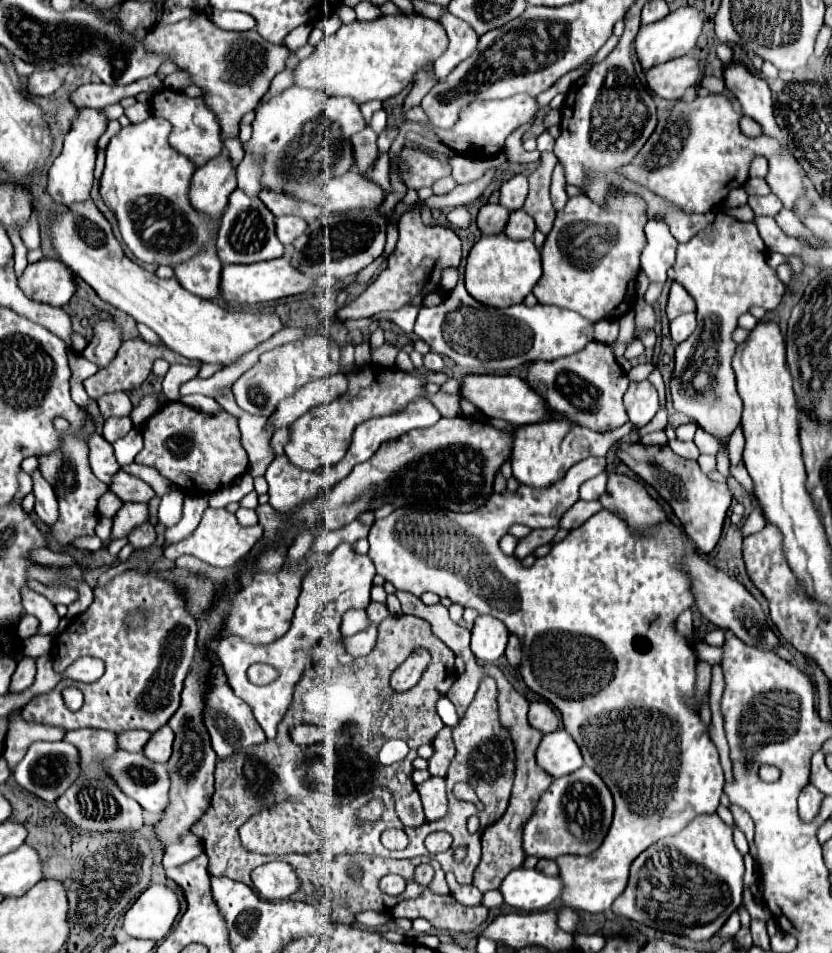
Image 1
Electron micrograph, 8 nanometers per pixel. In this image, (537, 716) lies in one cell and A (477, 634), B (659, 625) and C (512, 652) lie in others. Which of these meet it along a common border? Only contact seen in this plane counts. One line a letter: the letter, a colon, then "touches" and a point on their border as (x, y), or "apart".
A: apart
B: touches (556, 710)
C: apart

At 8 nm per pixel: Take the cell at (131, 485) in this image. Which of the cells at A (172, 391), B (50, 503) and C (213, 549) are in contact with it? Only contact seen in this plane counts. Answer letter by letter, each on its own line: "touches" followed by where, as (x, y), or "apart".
A: apart
B: apart
C: apart

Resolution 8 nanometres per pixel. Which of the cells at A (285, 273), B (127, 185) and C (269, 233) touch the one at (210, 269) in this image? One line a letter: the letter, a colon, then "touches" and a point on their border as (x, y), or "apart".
A: touches (220, 281)
B: touches (196, 255)
C: touches (216, 253)

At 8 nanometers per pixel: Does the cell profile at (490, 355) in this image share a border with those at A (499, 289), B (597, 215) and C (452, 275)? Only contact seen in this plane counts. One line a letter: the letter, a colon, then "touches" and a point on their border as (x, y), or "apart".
A: touches (486, 304)
B: touches (569, 309)
C: touches (453, 286)

